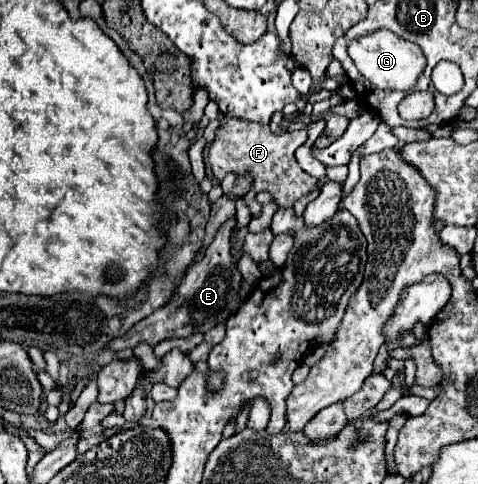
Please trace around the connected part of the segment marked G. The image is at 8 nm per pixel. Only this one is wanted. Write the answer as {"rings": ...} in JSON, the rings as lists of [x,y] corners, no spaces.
{"rings":[[[380,29],[368,37],[362,37],[348,45],[348,55],[352,55],[358,71],[376,87],[382,91],[410,91],[414,87],[414,81],[418,81],[418,75],[422,75],[426,67],[426,59],[422,55],[422,49],[416,43],[410,43],[388,29]]]}

